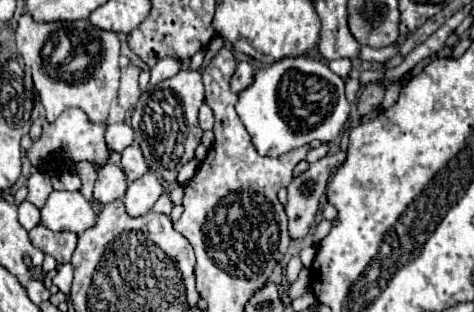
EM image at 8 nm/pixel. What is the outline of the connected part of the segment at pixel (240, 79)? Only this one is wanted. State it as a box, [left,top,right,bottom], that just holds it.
[231,61,255,93]

